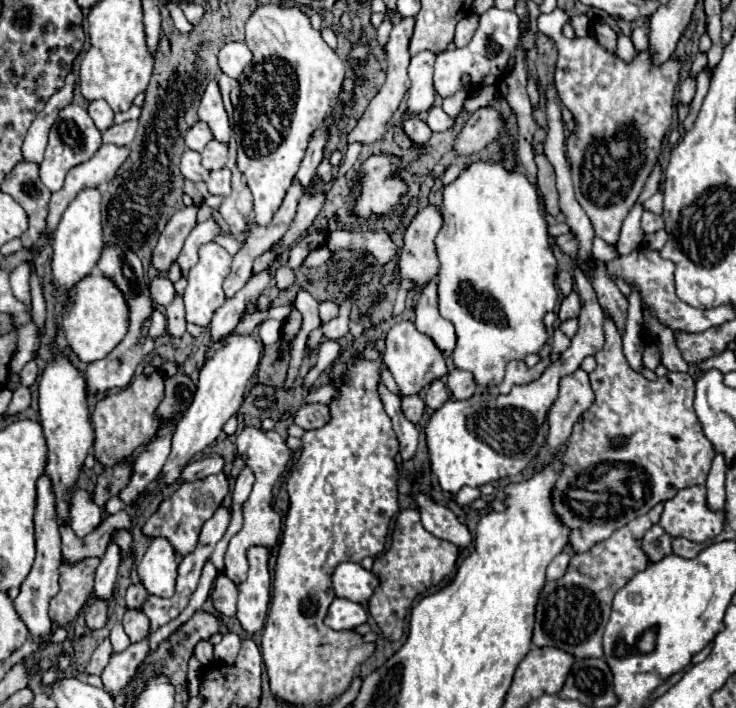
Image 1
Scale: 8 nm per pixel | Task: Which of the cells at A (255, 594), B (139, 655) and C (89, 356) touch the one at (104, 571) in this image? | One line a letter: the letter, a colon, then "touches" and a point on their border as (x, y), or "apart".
A: apart
B: apart
C: apart

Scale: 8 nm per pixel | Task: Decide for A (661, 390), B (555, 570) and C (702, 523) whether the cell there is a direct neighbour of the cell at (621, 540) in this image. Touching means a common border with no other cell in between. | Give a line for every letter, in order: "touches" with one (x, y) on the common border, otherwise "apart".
A: touches (617, 529)
B: touches (565, 571)
C: touches (661, 512)

